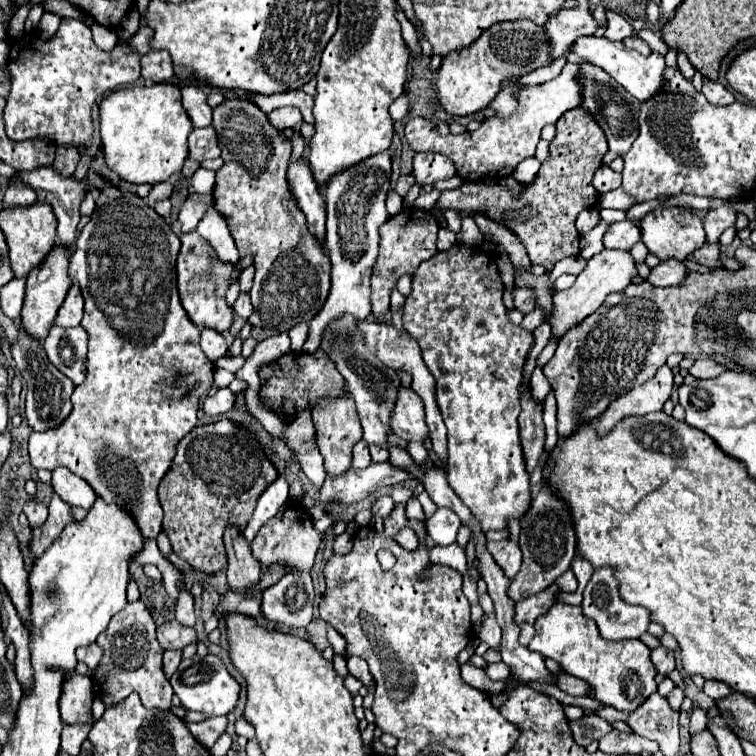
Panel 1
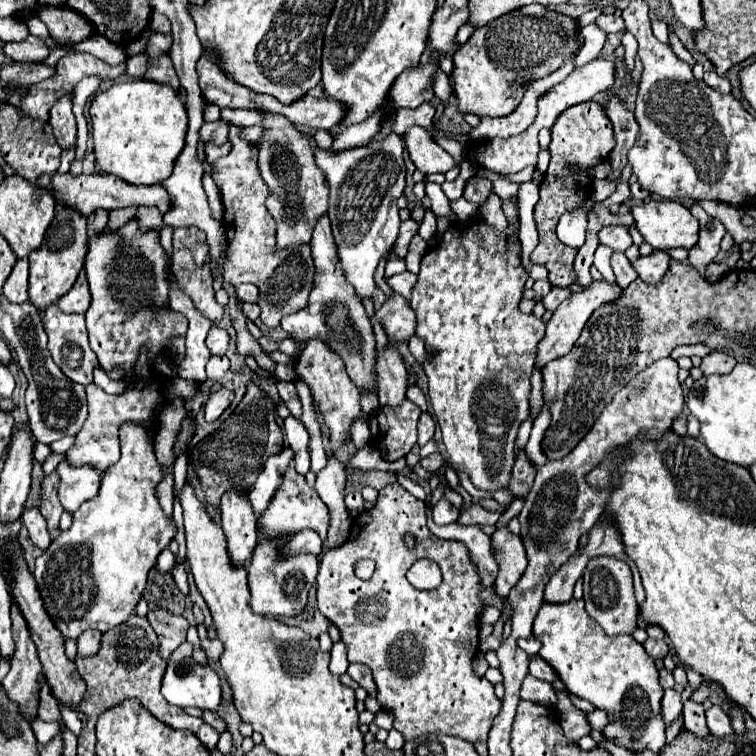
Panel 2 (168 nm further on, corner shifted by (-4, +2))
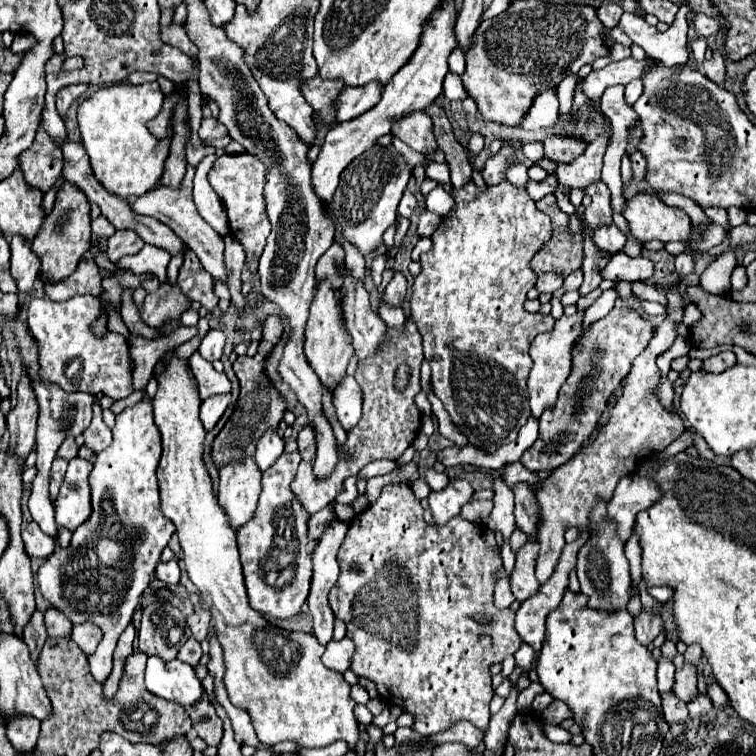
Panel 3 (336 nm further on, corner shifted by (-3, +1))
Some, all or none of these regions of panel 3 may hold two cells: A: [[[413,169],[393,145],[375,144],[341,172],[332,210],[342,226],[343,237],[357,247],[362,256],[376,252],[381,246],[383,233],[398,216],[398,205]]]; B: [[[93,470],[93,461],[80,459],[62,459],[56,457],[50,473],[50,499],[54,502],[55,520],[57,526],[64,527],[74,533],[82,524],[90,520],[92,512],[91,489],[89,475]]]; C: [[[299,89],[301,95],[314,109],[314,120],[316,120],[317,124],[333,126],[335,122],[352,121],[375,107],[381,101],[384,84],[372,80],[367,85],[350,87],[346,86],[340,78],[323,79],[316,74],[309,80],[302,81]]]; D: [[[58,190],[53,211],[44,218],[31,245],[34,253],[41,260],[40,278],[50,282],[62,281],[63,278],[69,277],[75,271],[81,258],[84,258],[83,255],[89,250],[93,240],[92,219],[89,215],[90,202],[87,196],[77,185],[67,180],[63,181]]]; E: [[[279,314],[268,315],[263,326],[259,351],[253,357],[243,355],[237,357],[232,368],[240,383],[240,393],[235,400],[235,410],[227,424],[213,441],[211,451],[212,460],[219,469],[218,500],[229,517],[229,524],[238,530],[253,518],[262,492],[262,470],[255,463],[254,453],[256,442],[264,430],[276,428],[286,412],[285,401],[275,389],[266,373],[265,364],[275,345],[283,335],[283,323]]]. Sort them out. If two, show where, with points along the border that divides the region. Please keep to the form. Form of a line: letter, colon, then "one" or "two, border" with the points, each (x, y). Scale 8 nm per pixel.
A: one
B: two, border (68, 460), (63, 480), (54, 501)
C: two, border (345, 85), (338, 94), (336, 101), (336, 121)
D: one
E: two, border (253, 458), (246, 455), (229, 460), (218, 468)

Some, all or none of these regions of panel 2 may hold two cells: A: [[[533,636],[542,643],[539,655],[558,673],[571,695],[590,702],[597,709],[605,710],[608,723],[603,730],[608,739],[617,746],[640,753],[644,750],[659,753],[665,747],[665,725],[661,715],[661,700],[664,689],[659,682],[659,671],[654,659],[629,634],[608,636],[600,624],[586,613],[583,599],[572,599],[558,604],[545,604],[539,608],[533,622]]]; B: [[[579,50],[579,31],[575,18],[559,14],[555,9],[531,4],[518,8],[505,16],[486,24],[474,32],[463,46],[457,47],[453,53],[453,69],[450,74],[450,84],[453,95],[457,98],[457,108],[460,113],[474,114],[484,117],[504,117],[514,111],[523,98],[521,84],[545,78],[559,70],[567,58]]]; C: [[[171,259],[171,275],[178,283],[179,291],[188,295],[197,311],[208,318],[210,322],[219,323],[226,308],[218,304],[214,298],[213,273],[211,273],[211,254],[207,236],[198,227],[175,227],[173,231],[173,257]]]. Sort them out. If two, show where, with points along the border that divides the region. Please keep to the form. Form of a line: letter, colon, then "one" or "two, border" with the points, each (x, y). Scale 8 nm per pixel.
A: one
B: one
C: one

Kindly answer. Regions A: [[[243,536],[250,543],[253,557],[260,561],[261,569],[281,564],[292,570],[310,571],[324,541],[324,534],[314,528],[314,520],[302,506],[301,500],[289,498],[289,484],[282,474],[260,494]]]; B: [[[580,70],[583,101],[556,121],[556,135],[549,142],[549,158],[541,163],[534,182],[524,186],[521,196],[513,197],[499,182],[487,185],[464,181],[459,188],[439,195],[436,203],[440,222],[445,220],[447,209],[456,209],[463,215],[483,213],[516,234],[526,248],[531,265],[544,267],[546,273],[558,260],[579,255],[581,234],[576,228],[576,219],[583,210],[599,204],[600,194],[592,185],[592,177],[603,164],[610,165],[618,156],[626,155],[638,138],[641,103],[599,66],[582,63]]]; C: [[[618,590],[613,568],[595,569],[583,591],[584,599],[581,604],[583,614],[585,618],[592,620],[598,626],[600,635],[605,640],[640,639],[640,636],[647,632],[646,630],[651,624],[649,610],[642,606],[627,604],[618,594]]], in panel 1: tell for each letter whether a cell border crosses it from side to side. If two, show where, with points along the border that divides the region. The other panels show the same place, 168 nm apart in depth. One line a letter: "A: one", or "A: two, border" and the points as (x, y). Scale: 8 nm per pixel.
A: two, border (289, 498), (275, 515), (256, 531), (251, 539), (251, 543)
B: two, border (581, 104), (597, 123), (606, 139), (607, 149), (602, 156), (603, 163)
C: one

